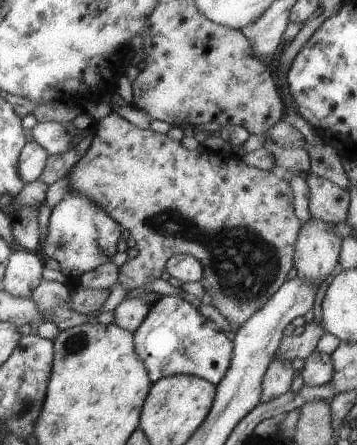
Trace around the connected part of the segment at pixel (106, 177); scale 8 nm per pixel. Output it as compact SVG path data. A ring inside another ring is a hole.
M114 111L102 120L93 123L92 135L92 140L85 152L65 174L68 183L64 196L67 196L69 192L79 192L81 196L89 198L97 208L105 210L122 229L128 230L129 236L135 241L138 253L134 259L127 259L119 266L117 282L121 282L128 289L143 287L163 274L165 262L170 256L173 256L173 254L189 254L202 264L203 272L199 282L205 294L211 298L211 306L217 309L225 320L235 323L239 328L286 281L287 272L293 266L296 236L301 227L301 222L299 222L299 218L295 216L295 210L293 210L294 195L289 181L277 178L272 170L268 171L245 164L241 157L237 156L237 154L231 154L230 150L215 151L202 144L198 144L194 150L187 150L178 140L170 139L165 134L156 133L151 131L151 129L137 128L137 126L119 117Z

